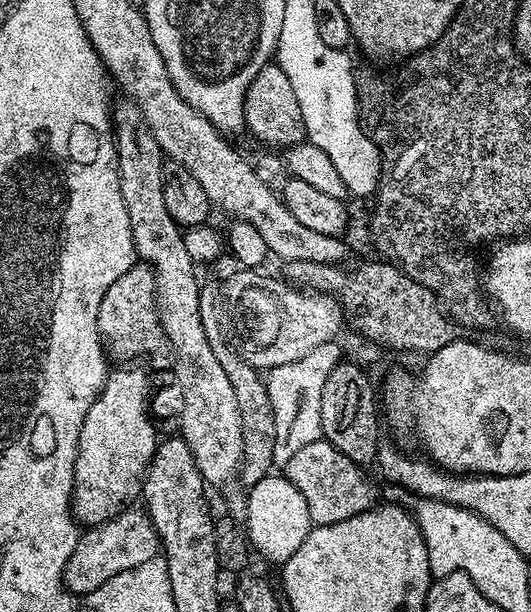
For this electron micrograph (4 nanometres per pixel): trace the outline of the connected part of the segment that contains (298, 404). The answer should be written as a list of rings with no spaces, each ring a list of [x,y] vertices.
[[[335,343],[323,344],[310,350],[304,358],[296,362],[286,362],[277,368],[269,368],[266,372],[266,383],[270,403],[274,412],[274,425],[277,436],[274,438],[273,465],[286,466],[302,446],[314,442],[320,435],[320,399],[322,386],[326,386],[326,378],[330,378],[330,370],[341,363],[342,356]]]

